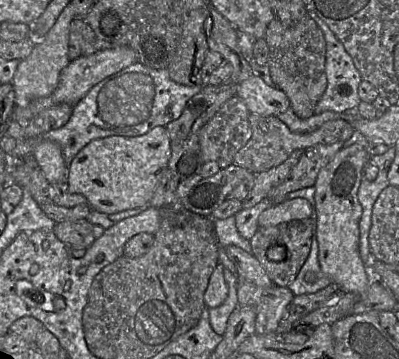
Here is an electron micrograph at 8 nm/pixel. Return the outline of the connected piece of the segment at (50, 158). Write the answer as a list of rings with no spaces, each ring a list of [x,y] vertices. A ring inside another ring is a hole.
[[[40,140],[35,145],[32,156],[49,183],[66,181],[68,167],[56,142]]]

